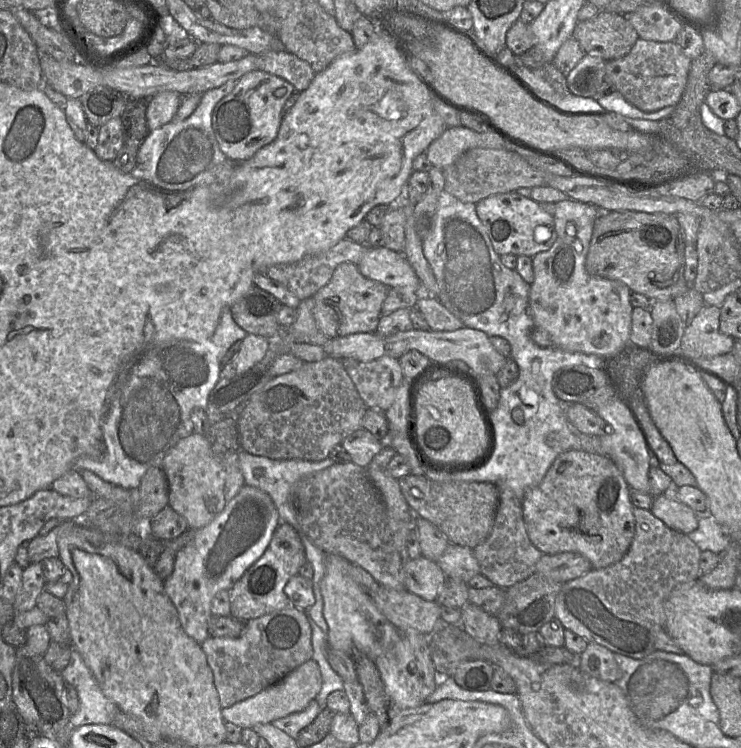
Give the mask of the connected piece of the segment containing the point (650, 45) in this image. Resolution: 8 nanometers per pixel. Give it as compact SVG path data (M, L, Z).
M638 38L625 56L606 61L605 80L611 83L630 104L644 112L676 106L685 90L692 60L672 42L655 42Z

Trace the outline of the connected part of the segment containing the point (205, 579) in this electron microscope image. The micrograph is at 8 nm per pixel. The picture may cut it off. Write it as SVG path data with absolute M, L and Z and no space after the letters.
M246 484L214 520L193 530L192 540L176 552L173 572L164 587L179 613L183 630L199 644L211 636L208 622L213 615L213 597L221 590L229 590L261 558L280 523L271 497Z

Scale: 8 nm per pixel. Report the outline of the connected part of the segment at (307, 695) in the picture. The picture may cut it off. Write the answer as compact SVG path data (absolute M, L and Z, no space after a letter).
M310 659L256 695L236 702L230 707L222 708L222 716L225 721L241 728L253 728L258 724L268 724L290 714L303 711L316 698L321 685L322 677L319 666L313 659Z

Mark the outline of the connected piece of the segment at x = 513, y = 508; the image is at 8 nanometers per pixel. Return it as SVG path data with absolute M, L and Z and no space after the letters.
M498 485L499 503L492 531L488 538L475 548L473 554L478 561L480 574L494 586L506 589L535 573L542 553L529 539L523 518L522 501L506 485Z

